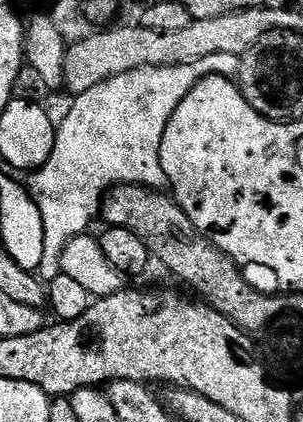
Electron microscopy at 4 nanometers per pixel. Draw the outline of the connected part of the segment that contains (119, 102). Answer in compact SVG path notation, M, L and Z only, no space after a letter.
M219 52L215 56L203 56L203 60L195 60L182 66L148 66L123 72L123 76L115 76L103 84L95 84L95 88L72 99L73 107L57 126L55 148L47 164L30 173L29 182L27 181L29 195L33 197L35 204L39 204L39 212L43 216L43 264L40 273L46 274L46 279L52 280L61 273L61 257L67 244L75 236L86 233L93 221L98 221L101 204L114 186L161 188L166 185L165 173L161 167L161 141L175 108L179 108L183 96L187 96L187 92L191 92L191 88L195 88L199 80L216 74L233 78L240 67L238 55Z

